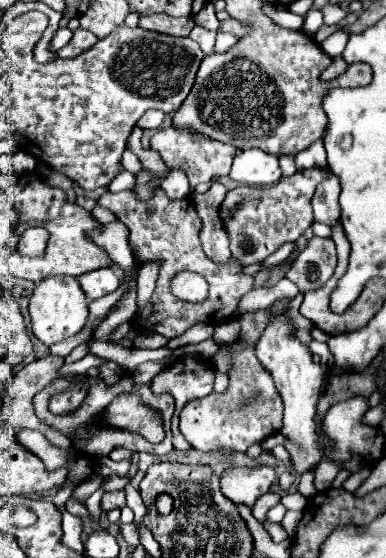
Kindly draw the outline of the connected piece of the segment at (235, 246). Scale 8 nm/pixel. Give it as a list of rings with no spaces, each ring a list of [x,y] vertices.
[[[302,169],[296,171],[292,177],[282,177],[276,185],[260,189],[260,187],[236,187],[232,191],[228,191],[226,201],[220,207],[220,217],[226,223],[226,229],[230,233],[230,251],[232,257],[238,259],[242,265],[252,265],[258,261],[264,261],[268,255],[272,255],[280,245],[288,243],[288,241],[296,241],[312,223],[314,223],[314,215],[312,215],[312,197],[314,191],[318,187],[320,181],[324,181],[324,177],[328,177],[326,169]]]

